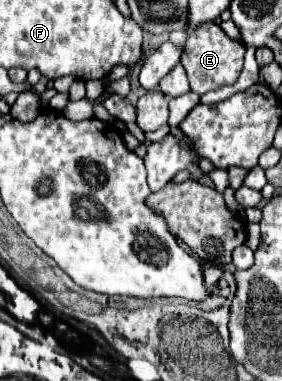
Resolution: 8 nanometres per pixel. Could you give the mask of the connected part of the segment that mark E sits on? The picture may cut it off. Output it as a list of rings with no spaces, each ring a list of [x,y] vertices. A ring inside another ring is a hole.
[[[204,22],[188,36],[180,62],[184,64],[184,70],[188,74],[190,90],[202,96],[210,90],[216,90],[226,84],[234,84],[238,80],[244,62],[244,46],[228,38],[216,22]]]

